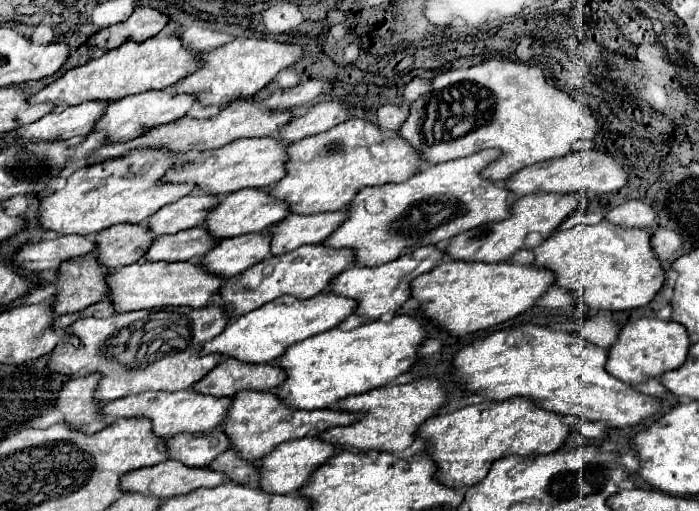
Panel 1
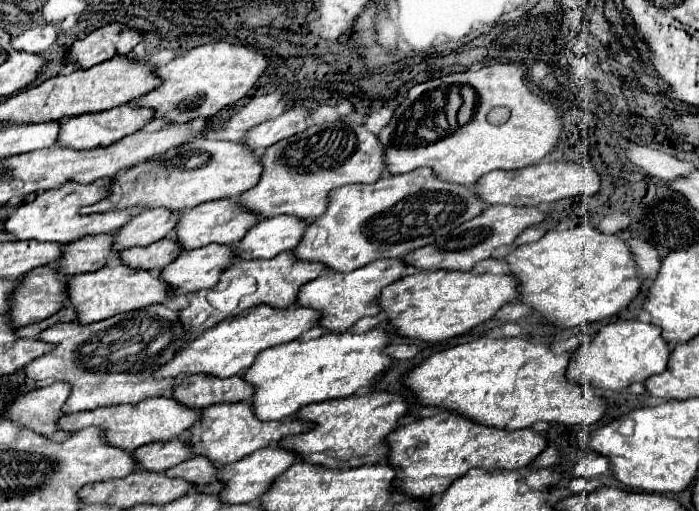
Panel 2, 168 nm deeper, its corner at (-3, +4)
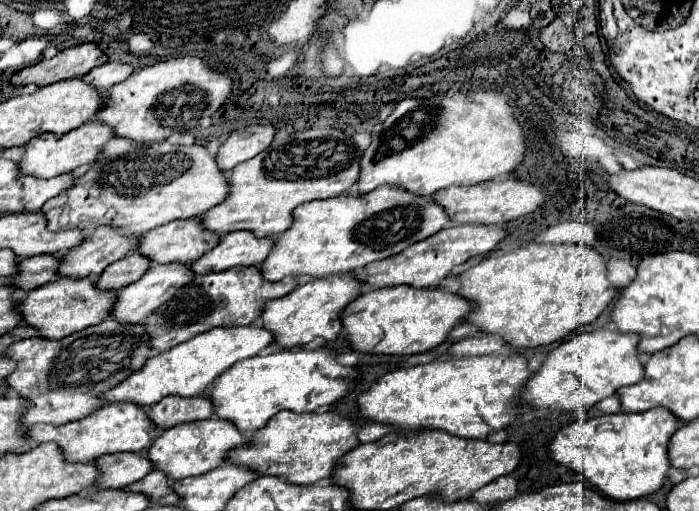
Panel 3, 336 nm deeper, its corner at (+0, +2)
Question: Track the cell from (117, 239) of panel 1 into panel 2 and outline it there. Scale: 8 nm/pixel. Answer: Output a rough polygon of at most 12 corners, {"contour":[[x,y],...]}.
{"contour":[[114,234],[66,244],[60,270],[82,274],[120,262]]}

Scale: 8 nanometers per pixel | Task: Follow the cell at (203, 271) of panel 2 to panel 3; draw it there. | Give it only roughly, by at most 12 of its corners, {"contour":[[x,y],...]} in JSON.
{"contour":[[151,264],[109,318],[139,324],[193,280],[189,264]]}

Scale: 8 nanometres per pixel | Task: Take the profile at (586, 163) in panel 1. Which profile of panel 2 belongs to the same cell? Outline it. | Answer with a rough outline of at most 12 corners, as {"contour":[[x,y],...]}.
{"contour":[[580,162],[496,170],[474,186],[488,204],[538,206],[596,194]]}

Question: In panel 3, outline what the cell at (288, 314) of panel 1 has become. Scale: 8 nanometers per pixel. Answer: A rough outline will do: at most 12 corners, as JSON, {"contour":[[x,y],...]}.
{"contour":[[261,326],[209,330],[103,392],[141,408],[195,398],[273,342]]}

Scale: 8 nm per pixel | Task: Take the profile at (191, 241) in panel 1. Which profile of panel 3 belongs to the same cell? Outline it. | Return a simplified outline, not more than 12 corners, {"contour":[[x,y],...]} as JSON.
{"contour":[[133,252],[97,278],[97,288],[117,292],[147,272],[151,262]]}

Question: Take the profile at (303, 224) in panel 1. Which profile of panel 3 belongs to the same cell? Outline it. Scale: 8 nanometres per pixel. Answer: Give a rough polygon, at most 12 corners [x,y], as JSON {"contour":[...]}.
{"contour":[[223,234],[189,264],[195,274],[259,266],[271,238]]}

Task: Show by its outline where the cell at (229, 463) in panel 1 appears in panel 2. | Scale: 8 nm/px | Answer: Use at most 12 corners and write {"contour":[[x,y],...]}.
{"contour":[[194,456],[168,476],[194,482],[198,492],[220,494],[218,466]]}

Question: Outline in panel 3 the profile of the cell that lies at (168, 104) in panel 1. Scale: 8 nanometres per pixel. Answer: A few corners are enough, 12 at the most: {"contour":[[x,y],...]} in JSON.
{"contour":[[109,126],[43,134],[25,146],[19,170],[53,178],[99,158]]}

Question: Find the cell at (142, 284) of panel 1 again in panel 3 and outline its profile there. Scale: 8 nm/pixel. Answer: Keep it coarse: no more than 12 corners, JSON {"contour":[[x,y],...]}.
{"contour":[[89,278],[31,290],[17,312],[59,340],[109,316],[115,292]]}

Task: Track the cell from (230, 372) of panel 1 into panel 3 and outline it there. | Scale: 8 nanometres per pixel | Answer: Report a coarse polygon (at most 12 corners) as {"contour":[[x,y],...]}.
{"contour":[[207,396],[163,398],[147,410],[165,430],[213,418]]}

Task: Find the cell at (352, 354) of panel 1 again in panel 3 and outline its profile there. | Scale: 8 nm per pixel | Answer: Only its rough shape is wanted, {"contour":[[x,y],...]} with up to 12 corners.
{"contour":[[329,348],[259,354],[207,392],[219,420],[255,432],[281,410],[349,392]]}

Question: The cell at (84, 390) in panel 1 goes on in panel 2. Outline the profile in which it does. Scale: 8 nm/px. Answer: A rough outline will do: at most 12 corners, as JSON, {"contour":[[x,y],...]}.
{"contour":[[68,382],[20,396],[10,420],[66,440],[74,432],[58,428]]}

